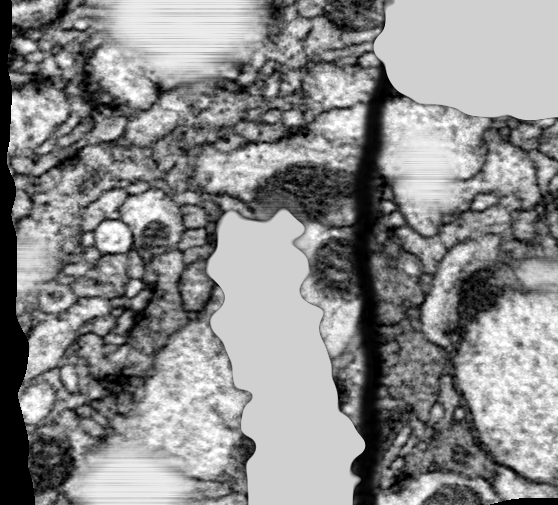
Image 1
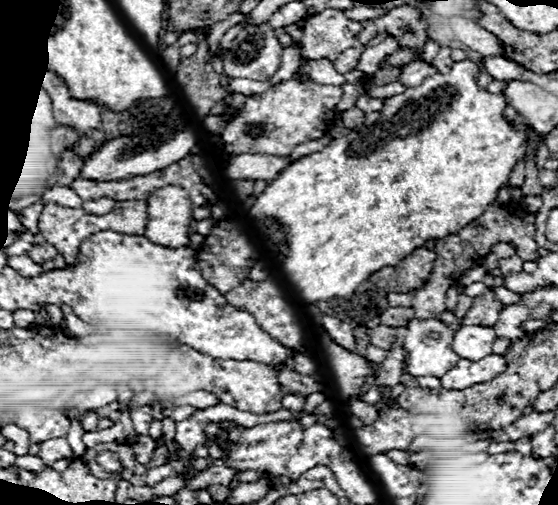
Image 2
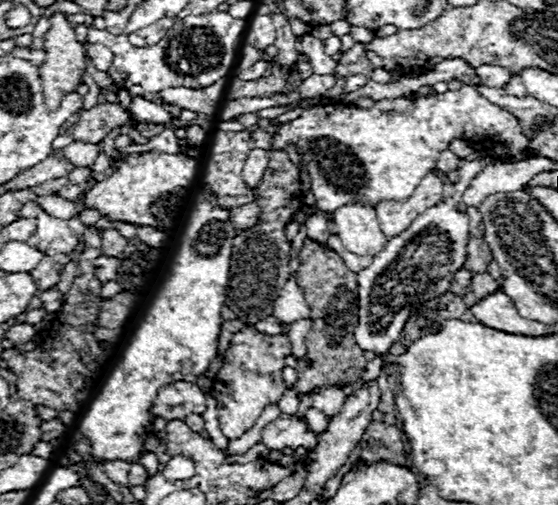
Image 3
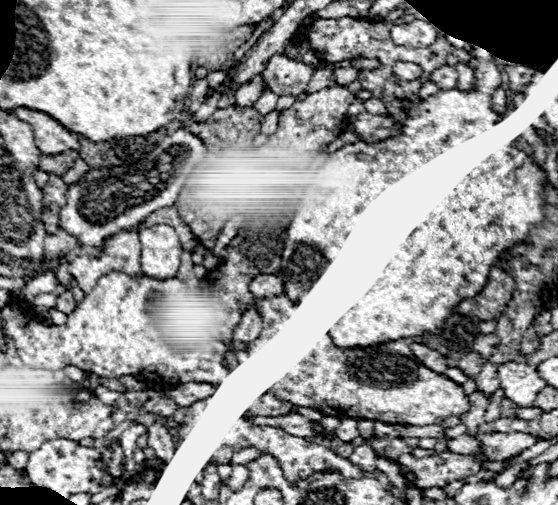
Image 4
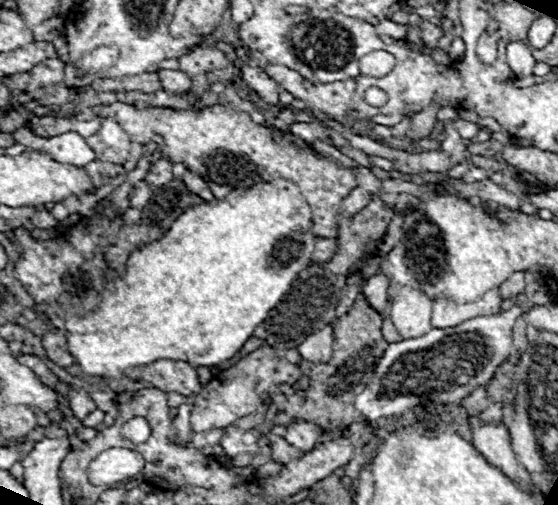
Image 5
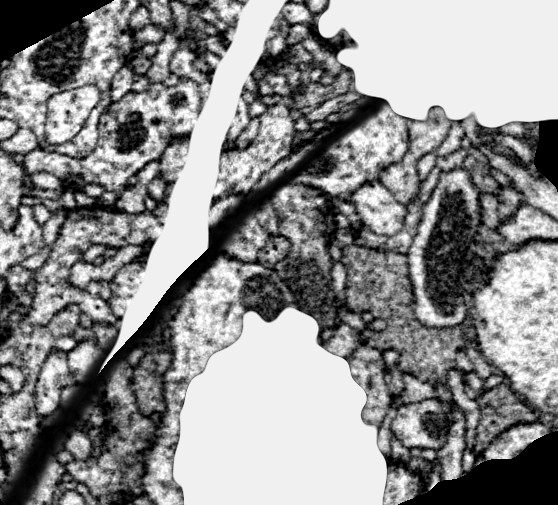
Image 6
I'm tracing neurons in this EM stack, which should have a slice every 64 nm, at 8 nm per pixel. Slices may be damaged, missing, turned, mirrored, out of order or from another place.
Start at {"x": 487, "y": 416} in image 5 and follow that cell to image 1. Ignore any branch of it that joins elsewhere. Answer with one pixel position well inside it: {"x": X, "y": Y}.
{"x": 544, "y": 246}

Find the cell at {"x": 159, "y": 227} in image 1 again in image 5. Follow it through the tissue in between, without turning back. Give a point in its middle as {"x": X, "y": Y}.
{"x": 111, "y": 144}

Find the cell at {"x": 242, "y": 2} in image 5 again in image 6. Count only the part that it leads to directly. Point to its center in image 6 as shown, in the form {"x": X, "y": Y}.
{"x": 48, "y": 181}

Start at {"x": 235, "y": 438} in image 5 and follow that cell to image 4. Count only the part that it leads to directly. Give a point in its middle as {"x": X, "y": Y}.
{"x": 287, "y": 77}

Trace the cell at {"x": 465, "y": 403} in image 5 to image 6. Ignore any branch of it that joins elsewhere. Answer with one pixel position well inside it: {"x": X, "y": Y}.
{"x": 489, "y": 212}

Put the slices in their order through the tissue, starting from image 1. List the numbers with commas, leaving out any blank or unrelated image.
1, 2, 6, 4, 3, 5

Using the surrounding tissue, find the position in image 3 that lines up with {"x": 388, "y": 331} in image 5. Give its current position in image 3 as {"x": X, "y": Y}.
{"x": 350, "y": 261}

